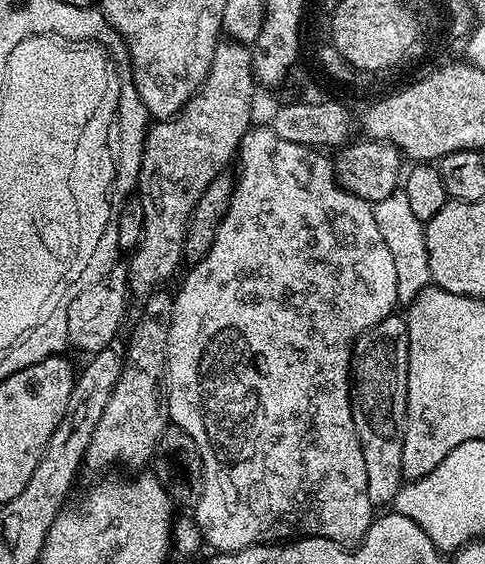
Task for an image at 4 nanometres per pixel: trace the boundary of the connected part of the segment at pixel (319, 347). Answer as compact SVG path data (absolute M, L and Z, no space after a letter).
M270 125L258 127L251 126L246 133L246 138L238 147L236 156L236 168L238 175L234 179L234 192L230 195L230 204L226 210L226 215L222 219L221 225L216 229L216 241L212 241L212 249L199 263L193 264L189 268L190 272L186 276L181 276L182 284L174 295L174 311L170 314L170 332L168 333L168 345L166 346L166 377L164 380L166 391L166 410L171 424L174 423L183 431L186 439L196 441L200 449L202 458L202 496L198 504L192 508L192 518L198 525L198 531L204 534L206 531L322 531L322 539L333 539L335 543L350 545L361 540L366 534L370 524L376 518L376 508L372 501L368 501L368 473L364 469L364 453L360 449L360 441L356 433L356 425L352 421L350 412L350 354L354 352L354 343L372 325L384 321L389 315L395 314L399 306L398 290L396 289L396 265L392 262L392 252L388 250L388 245L384 242L384 237L380 233L380 228L376 226L373 206L365 203L360 197L345 191L336 181L334 176L334 165L329 158L325 159L321 150L306 147L303 144L293 144L292 141L284 141L278 137Z

